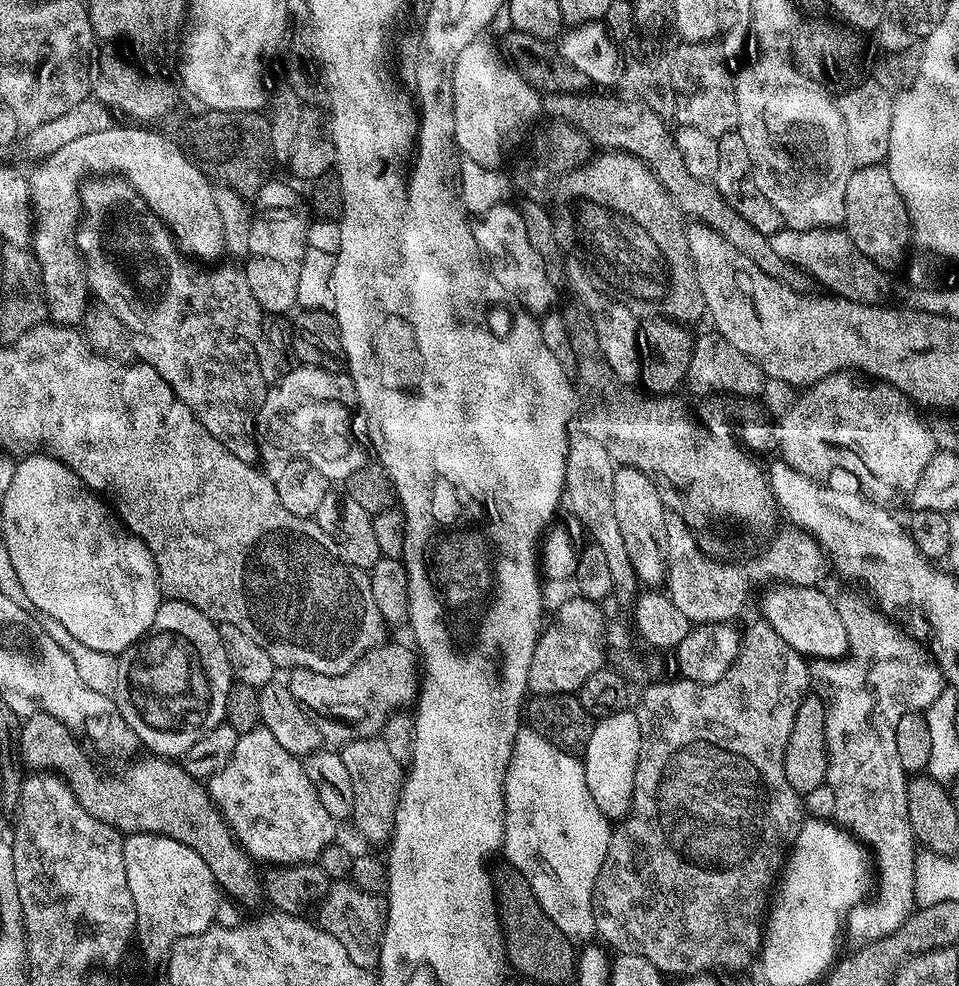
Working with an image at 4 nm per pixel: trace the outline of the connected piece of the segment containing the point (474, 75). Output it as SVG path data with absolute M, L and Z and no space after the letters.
M482 40L468 43L452 71L452 105L454 106L455 138L461 153L474 162L496 162L505 149L521 139L522 131L536 112L536 95L528 90L529 83L513 70L505 59L498 60L493 48Z

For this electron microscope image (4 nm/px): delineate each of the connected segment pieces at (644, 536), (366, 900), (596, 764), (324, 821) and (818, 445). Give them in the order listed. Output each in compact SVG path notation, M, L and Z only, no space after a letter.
M620 466L613 474L613 496L615 517L626 542L630 563L637 572L639 583L656 586L664 579L666 561L664 559L664 535L666 534L666 509L660 492L654 482L642 470Z
M351 882L329 883L328 892L321 896L315 905L314 923L330 938L338 938L342 946L346 946L346 954L350 954L350 962L369 970L377 967L380 958L380 939L384 933L386 912L375 895L363 892Z
M625 710L597 719L593 723L590 738L582 749L582 763L586 786L590 786L590 798L594 798L594 806L598 806L600 813L609 822L624 820L632 809L634 770L639 749L640 727L635 711Z
M264 727L249 732L241 732L238 746L234 746L234 758L222 766L218 774L207 781L206 787L212 800L220 808L220 813L232 827L236 843L248 851L253 861L268 860L269 865L278 864L310 864L319 861L325 846L337 839L337 821L326 814L326 806L318 798L318 790L310 786L310 778L306 778L301 757L292 756Z
M852 374L827 376L799 393L791 410L783 417L784 425L781 428L779 425L778 444L780 440L783 459L807 476L824 478L831 468L841 468L860 483L859 491L868 499L876 504L893 506L903 500L905 503L911 497L914 486L918 486L918 478L922 478L922 470L930 466L927 462L932 455L929 425L919 414L912 401L891 384L869 382Z

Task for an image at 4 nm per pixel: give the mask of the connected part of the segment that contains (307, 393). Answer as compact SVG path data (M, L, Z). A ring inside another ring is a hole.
M307 366L293 367L282 379L276 381L265 391L264 400L256 412L254 435L261 457L279 462L305 460L312 464L330 482L347 481L354 470L365 467L366 460L360 456L352 456L352 412L348 409L348 400L344 397L352 392L352 381L340 372L327 372L321 368Z

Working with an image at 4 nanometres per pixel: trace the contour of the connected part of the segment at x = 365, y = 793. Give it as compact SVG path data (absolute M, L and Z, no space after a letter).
M381 738L349 740L339 749L346 770L350 770L350 783L354 785L354 810L351 823L372 844L383 845L391 837L396 817L396 799L400 796L402 764L390 754Z

